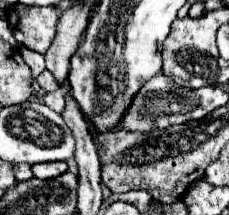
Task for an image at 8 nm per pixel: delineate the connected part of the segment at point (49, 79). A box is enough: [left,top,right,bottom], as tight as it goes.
[37,70,59,92]

